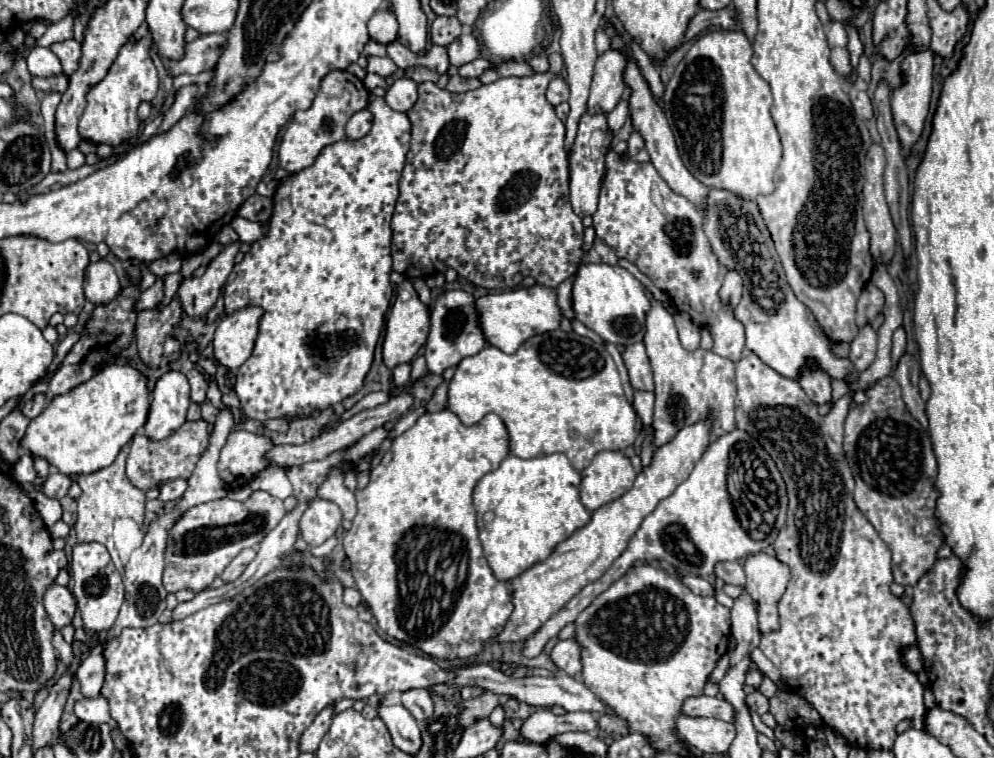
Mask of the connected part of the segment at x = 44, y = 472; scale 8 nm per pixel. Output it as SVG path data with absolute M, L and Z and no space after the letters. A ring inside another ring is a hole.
M33 457L33 461L35 461L35 471L37 471L37 477L35 477L33 485L41 487L49 477L49 463L45 459L41 459L41 457Z

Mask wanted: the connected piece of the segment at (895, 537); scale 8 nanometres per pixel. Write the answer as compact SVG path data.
M889 375L879 379L873 387L865 389L867 401L863 405L853 405L845 421L845 457L849 461L851 473L855 477L855 503L863 515L877 529L881 539L889 545L893 553L893 579L899 585L915 585L927 569L937 561L937 549L943 545L943 533L935 519L935 501L939 493L933 483L937 477L937 461L933 455L931 439L925 427L907 413L901 399L899 383Z

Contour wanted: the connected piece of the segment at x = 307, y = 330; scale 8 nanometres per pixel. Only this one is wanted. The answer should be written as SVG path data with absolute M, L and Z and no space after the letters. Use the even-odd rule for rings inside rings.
M369 93L367 109L373 115L371 131L361 139L341 139L327 145L315 163L279 181L273 195L273 213L267 233L251 243L249 253L225 281L223 299L227 315L257 305L263 309L251 357L235 371L235 393L247 419L293 419L355 395L371 369L391 287L391 215L399 197L399 177L411 141L407 113L393 111L383 97Z

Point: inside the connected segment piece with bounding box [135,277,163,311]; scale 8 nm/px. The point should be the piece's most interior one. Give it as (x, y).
(151, 297)

